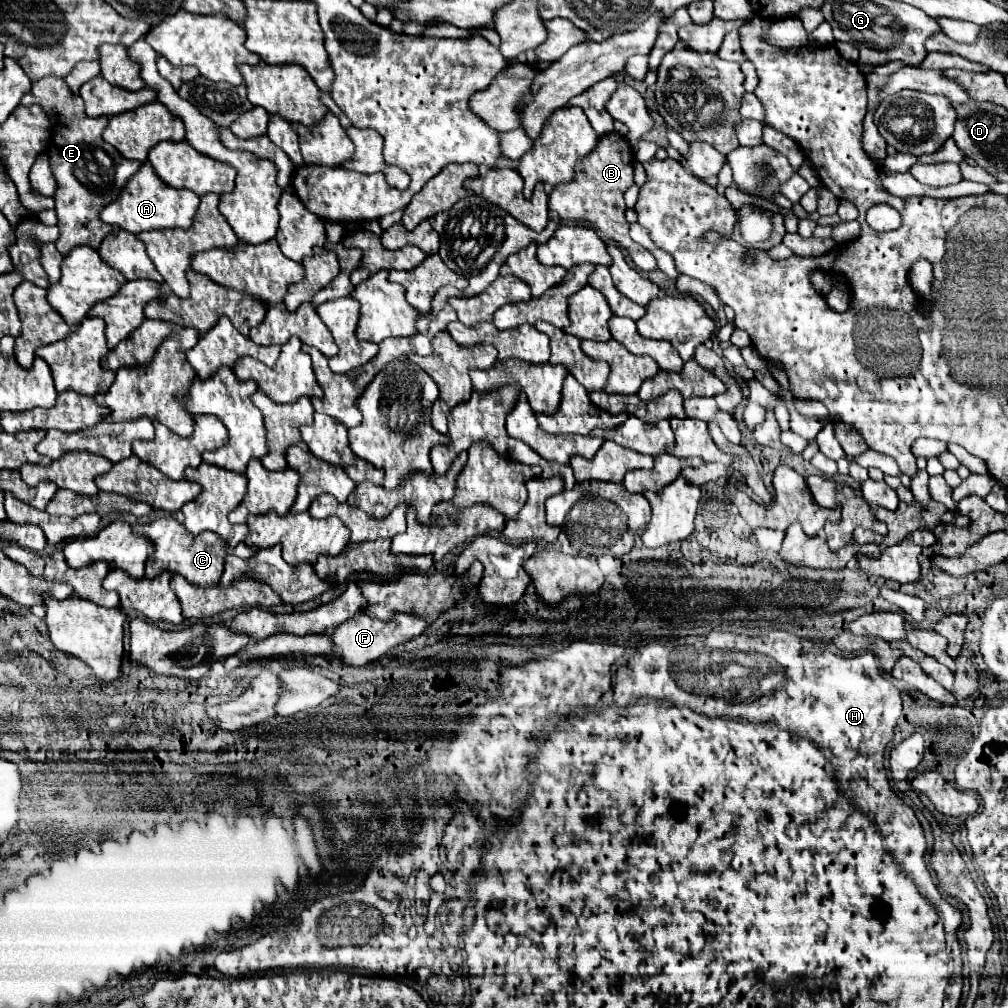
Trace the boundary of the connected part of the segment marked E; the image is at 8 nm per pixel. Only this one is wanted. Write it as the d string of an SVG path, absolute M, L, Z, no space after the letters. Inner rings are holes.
M46 76L42 80L36 80L32 82L32 90L28 94L24 94L22 106L42 106L44 112L48 114L48 118L54 118L52 122L52 136L50 136L50 142L48 142L48 160L50 160L50 170L56 178L56 194L54 194L54 200L56 200L56 216L58 216L58 228L60 228L60 238L56 240L56 248L62 256L66 256L74 246L78 244L86 244L90 248L100 248L102 240L114 230L112 226L104 224L100 220L100 210L104 204L112 202L118 198L120 190L124 188L124 182L128 182L128 178L140 168L140 162L132 162L128 158L122 158L120 152L110 146L108 142L102 140L102 130L106 128L108 124L108 118L106 116L98 116L98 118L90 118L86 116L84 112L84 102L78 94L72 94L68 84L64 82L64 78L60 76Z

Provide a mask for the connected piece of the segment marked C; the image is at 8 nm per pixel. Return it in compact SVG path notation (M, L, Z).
M158 518L150 524L134 524L134 530L146 534L154 542L154 554L148 560L146 578L154 578L164 570L172 570L174 574L182 574L184 578L188 578L188 582L196 582L196 586L214 586L220 582L220 576L224 572L226 554L234 554L246 560L258 552L256 546L248 546L244 542L240 542L236 548L230 548L228 544L224 544L222 538L212 532L192 536L176 518Z

